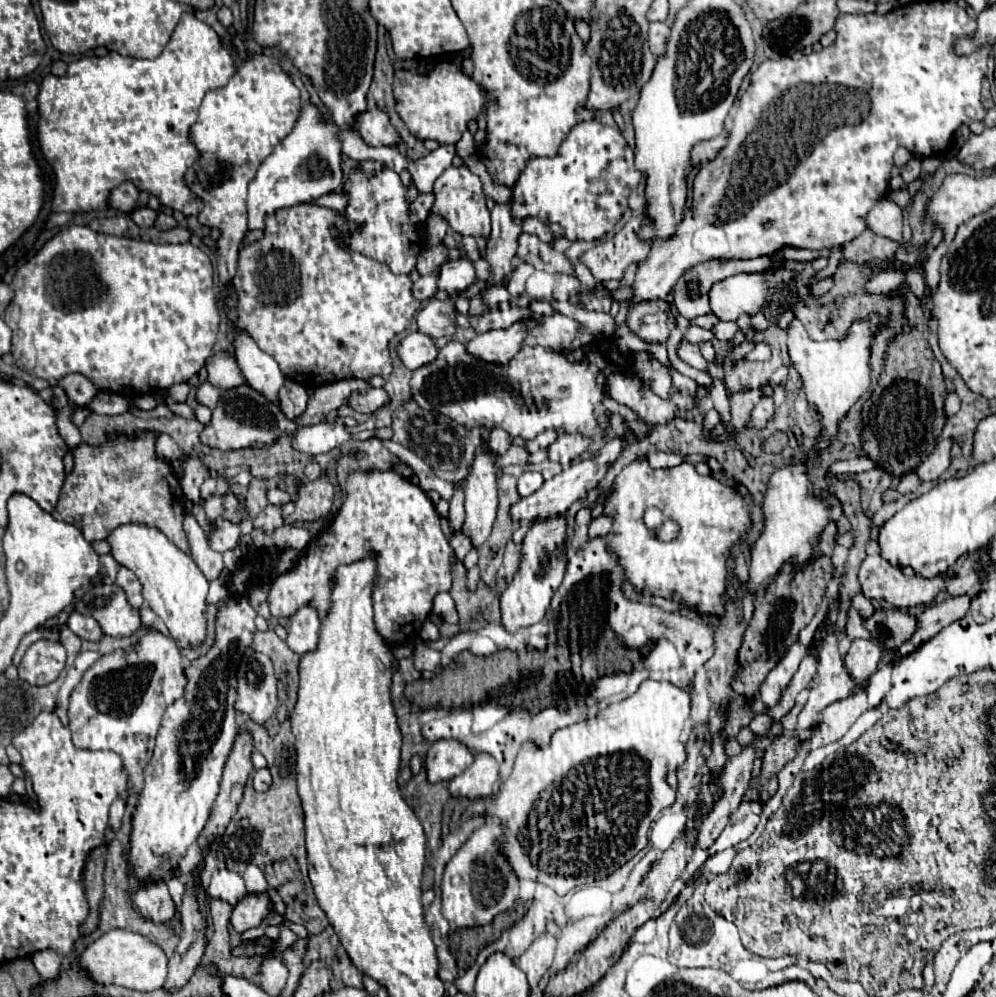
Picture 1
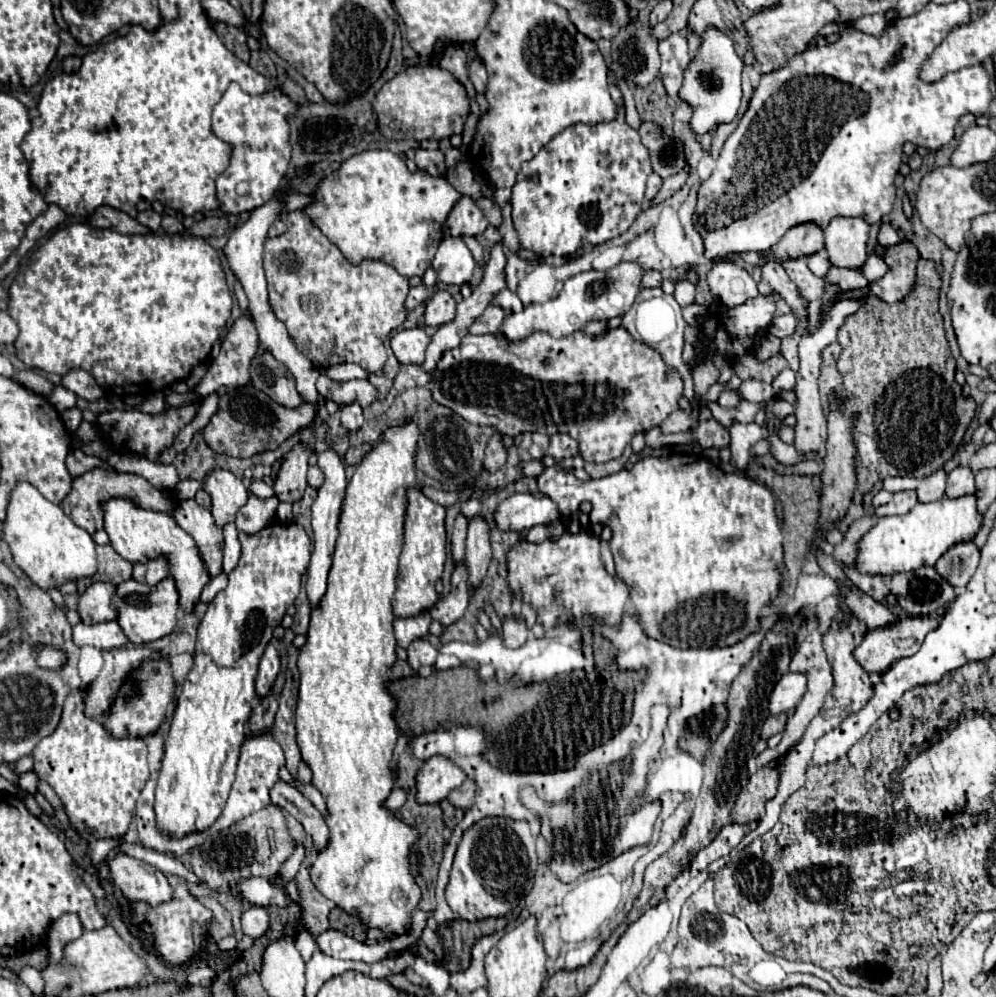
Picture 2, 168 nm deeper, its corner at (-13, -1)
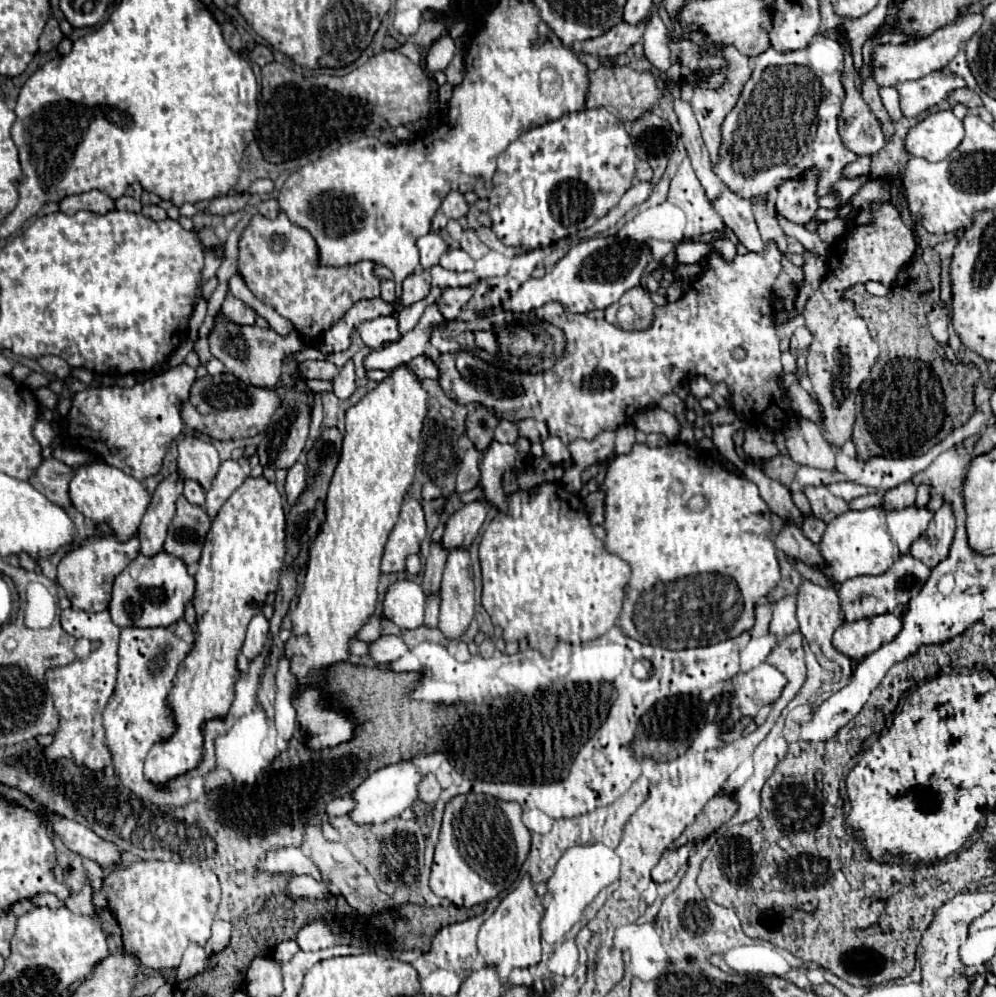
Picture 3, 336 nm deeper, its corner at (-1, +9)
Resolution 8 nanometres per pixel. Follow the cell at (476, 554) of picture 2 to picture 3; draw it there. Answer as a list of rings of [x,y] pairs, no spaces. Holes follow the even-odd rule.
[[[453,549],[445,563],[439,589],[439,631],[447,639],[459,639],[473,619],[473,575],[467,549]]]

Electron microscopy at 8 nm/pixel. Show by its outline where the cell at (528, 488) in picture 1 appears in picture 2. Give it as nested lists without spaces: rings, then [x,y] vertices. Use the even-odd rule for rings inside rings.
[[[677,453],[675,457],[645,457],[641,461],[637,461],[631,469],[623,469],[619,473],[613,473],[609,477],[603,477],[603,479],[591,479],[591,481],[579,481],[575,475],[571,473],[565,473],[559,465],[555,467],[549,467],[545,469],[539,477],[537,477],[537,491],[551,497],[557,505],[559,505],[559,511],[563,515],[571,515],[577,511],[577,507],[583,503],[583,501],[591,501],[593,505],[593,515],[591,515],[591,521],[595,523],[605,523],[607,527],[611,527],[613,531],[613,537],[611,537],[611,551],[613,551],[613,557],[615,557],[615,567],[617,567],[617,573],[619,577],[629,585],[629,591],[631,591],[631,601],[633,605],[637,607],[639,611],[639,621],[643,625],[643,631],[649,635],[649,637],[655,637],[659,641],[665,641],[669,645],[675,645],[675,647],[725,647],[725,645],[733,645],[737,643],[739,639],[755,633],[759,627],[757,627],[757,617],[759,617],[759,611],[763,605],[767,605],[777,593],[779,593],[779,581],[781,581],[781,567],[783,567],[783,549],[781,549],[781,531],[779,531],[779,525],[777,525],[777,517],[775,517],[775,501],[773,501],[773,495],[771,491],[749,479],[747,475],[743,473],[725,473],[721,471],[719,467],[711,465],[711,461],[707,461],[705,457],[697,455],[697,453],[691,453],[691,455],[685,455],[685,453]],[[669,585],[695,585],[695,587],[689,587],[689,589],[675,589]],[[731,585],[735,585],[735,601],[731,599]],[[671,591],[671,595],[669,595]]]

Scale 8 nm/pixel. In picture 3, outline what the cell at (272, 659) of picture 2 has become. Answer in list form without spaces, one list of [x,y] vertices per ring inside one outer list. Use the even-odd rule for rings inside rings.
[[[257,613],[247,627],[247,637],[243,643],[243,655],[253,659],[259,651],[263,651],[267,635],[269,635],[269,621],[265,619],[263,613]]]

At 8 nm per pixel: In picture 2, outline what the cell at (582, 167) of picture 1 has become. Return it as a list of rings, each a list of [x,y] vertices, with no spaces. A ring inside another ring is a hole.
[[[613,119],[597,125],[595,131],[583,123],[571,125],[553,137],[553,141],[549,141],[531,161],[527,161],[517,175],[511,205],[521,247],[539,255],[571,255],[577,249],[591,249],[591,245],[601,245],[623,235],[641,213],[645,185],[651,173],[649,153],[645,145],[641,145],[639,133],[625,121]]]

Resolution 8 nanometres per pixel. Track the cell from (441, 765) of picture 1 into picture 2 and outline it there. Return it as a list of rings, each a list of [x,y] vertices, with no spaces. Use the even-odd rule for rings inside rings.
[[[431,757],[423,763],[417,775],[417,801],[437,803],[443,801],[453,789],[465,781],[465,771],[453,765],[447,757]]]

